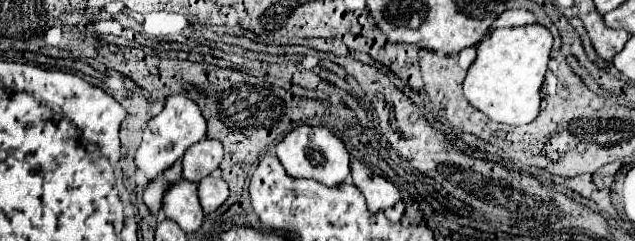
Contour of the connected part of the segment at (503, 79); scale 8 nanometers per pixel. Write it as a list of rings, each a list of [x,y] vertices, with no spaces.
[[[541,25],[493,29],[489,39],[477,45],[477,57],[463,81],[465,99],[491,121],[505,125],[531,123],[539,113],[539,87],[549,63],[551,33]]]

